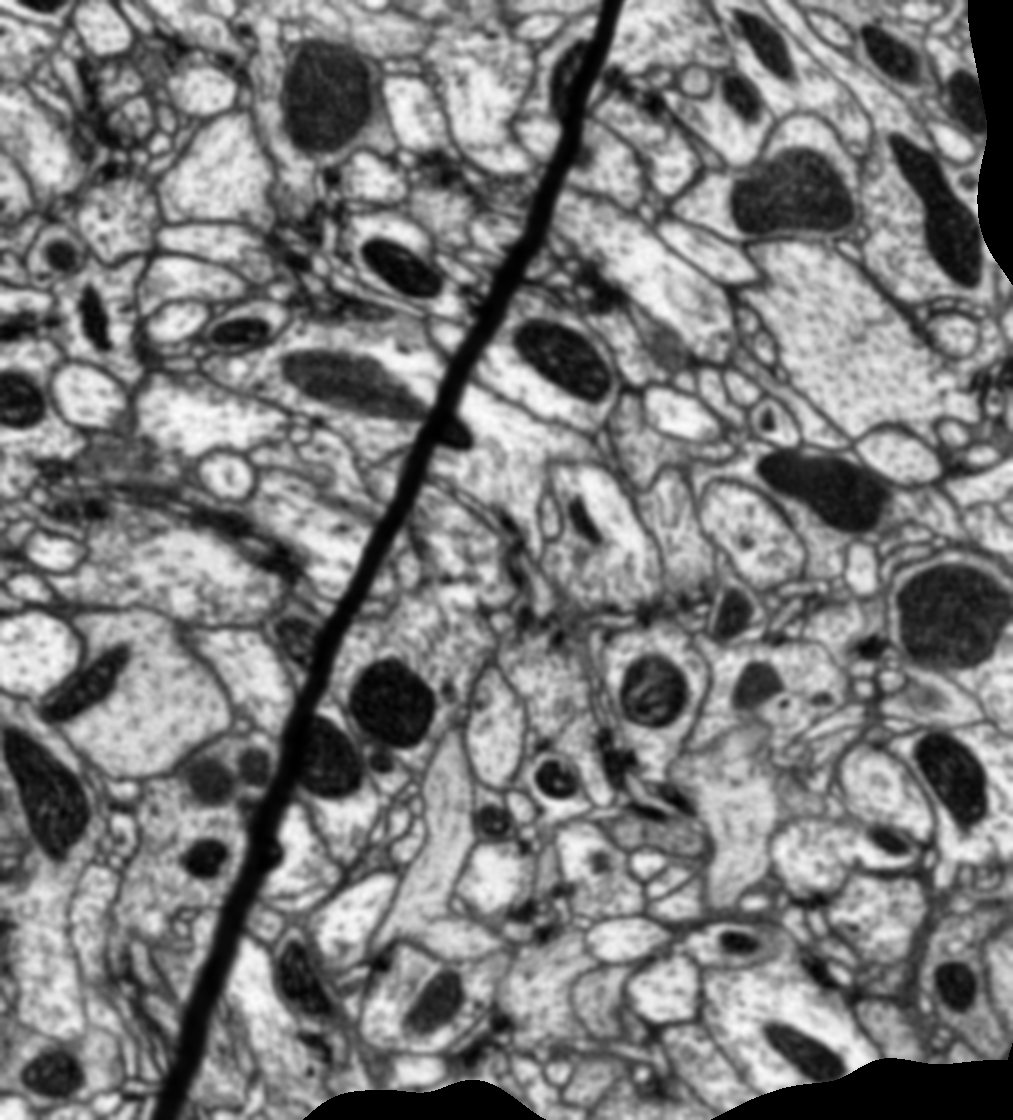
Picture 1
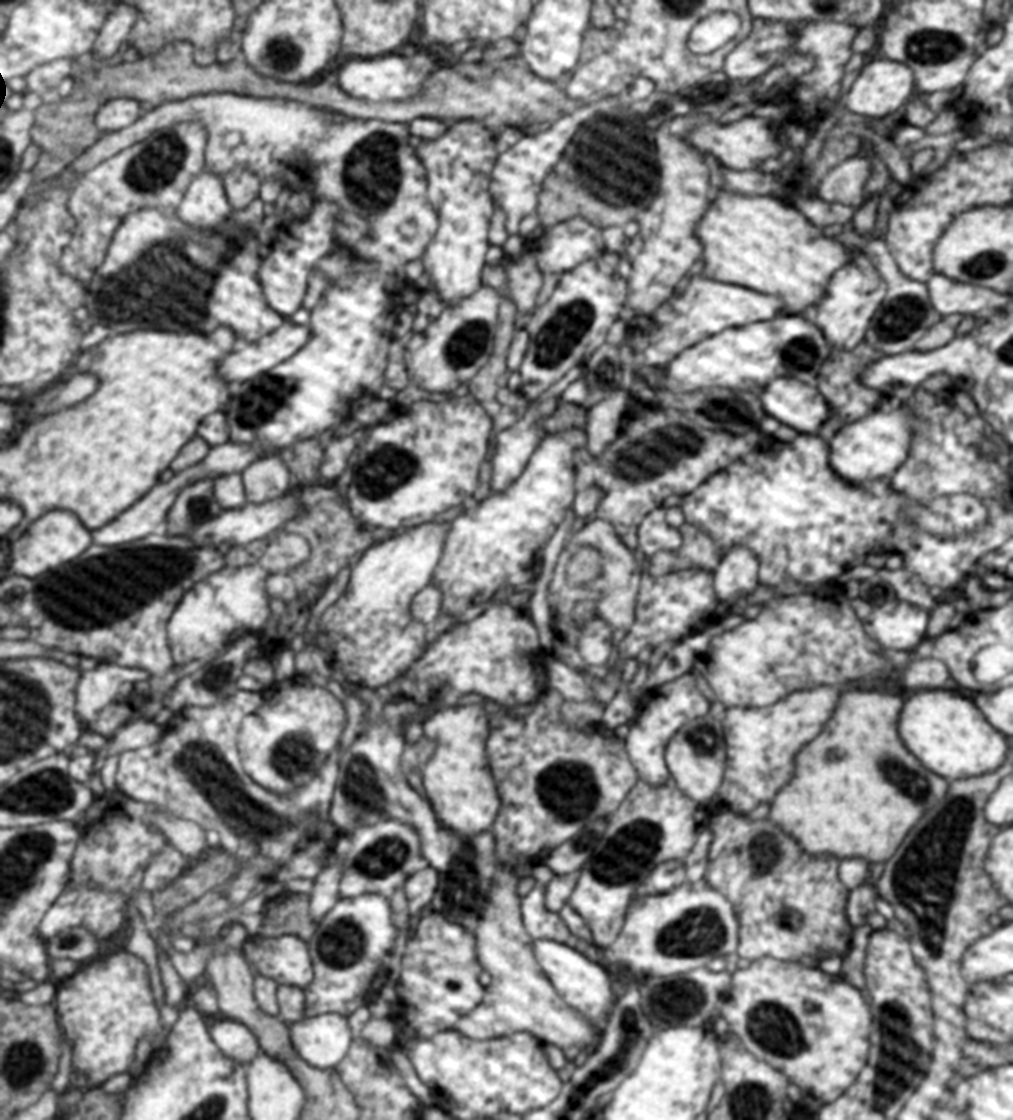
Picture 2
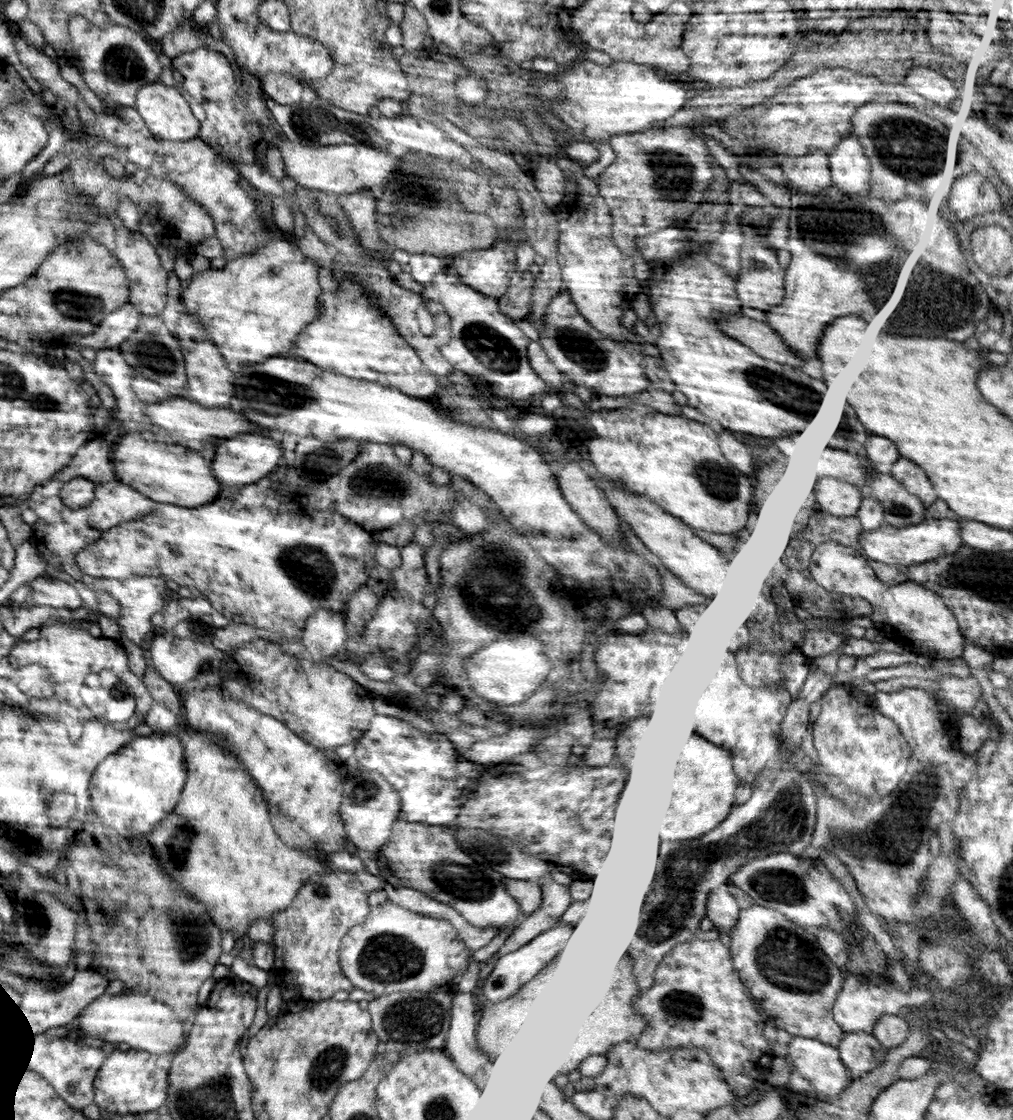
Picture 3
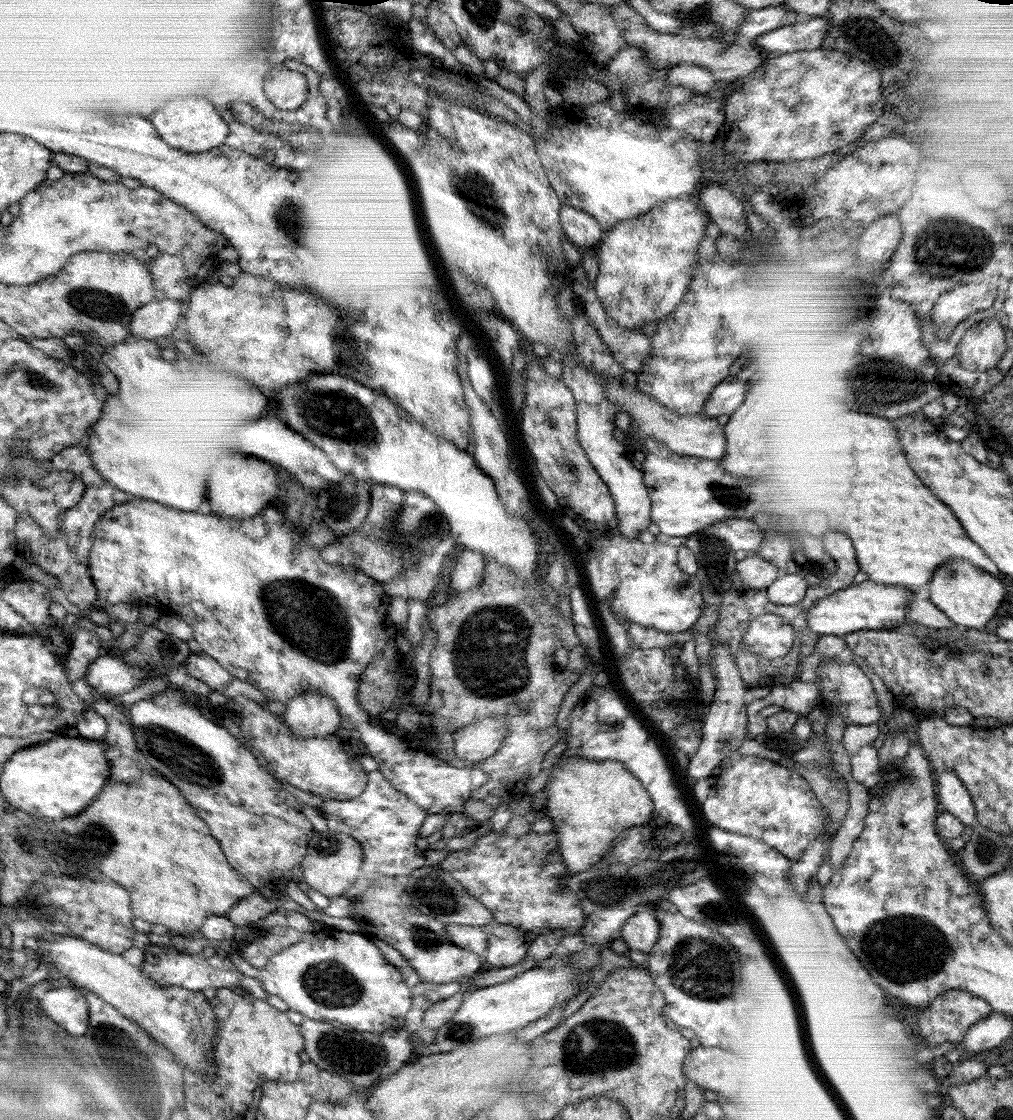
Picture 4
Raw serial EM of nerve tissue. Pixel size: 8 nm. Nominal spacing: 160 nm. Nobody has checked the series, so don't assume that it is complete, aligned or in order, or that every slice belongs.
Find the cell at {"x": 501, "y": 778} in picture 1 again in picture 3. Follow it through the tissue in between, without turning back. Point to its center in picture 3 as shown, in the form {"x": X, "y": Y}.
{"x": 701, "y": 787}

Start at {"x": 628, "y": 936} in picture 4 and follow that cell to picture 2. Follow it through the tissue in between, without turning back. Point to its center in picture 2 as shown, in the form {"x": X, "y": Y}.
{"x": 419, "y": 888}

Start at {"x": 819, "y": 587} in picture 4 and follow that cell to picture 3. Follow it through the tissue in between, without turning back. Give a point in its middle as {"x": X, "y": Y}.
{"x": 912, "y": 478}

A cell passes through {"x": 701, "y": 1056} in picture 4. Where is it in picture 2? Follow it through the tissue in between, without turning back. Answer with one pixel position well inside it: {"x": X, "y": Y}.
{"x": 322, "y": 1041}

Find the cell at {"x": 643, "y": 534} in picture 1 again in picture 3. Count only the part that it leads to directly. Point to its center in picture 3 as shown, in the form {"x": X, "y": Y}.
{"x": 698, "y": 563}

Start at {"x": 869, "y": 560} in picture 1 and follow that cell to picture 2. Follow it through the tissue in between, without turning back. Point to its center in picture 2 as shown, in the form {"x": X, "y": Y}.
{"x": 96, "y": 688}

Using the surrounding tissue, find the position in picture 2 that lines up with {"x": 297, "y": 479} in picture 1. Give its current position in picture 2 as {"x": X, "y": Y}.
{"x": 683, "y": 563}

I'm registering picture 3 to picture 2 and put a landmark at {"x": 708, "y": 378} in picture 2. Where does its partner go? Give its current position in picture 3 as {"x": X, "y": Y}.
{"x": 348, "y": 419}

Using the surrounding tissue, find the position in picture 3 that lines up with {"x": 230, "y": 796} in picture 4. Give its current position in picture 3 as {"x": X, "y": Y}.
{"x": 266, "y": 772}

